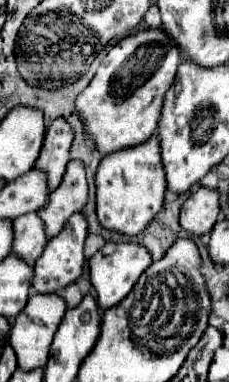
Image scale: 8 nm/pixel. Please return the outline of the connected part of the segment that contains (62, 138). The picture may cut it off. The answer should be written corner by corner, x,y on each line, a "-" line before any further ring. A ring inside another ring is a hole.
56,119
46,129
40,155
34,163
36,169
46,173
50,191
54,191
62,181
62,175
70,161
70,143
72,143
72,129
68,129
68,123
64,123
64,119

